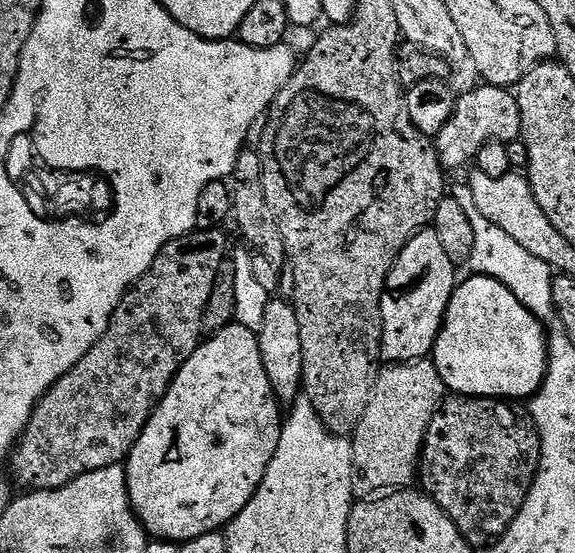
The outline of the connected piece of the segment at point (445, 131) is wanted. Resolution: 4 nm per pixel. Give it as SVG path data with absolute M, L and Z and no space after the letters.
M480 85L457 95L457 104L451 113L451 121L435 136L437 156L442 167L468 168L476 160L479 149L488 143L516 143L521 138L521 110L516 94L503 87Z

